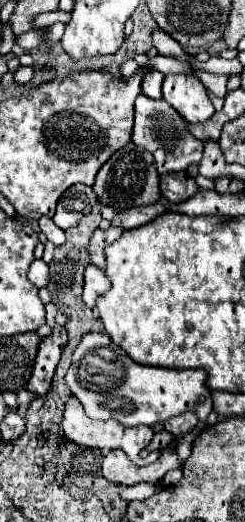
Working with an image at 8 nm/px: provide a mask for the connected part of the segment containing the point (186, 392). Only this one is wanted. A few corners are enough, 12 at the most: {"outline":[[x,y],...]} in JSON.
{"outline":[[89,332],[65,374],[89,418],[153,426],[213,408],[205,370],[133,362]]}

